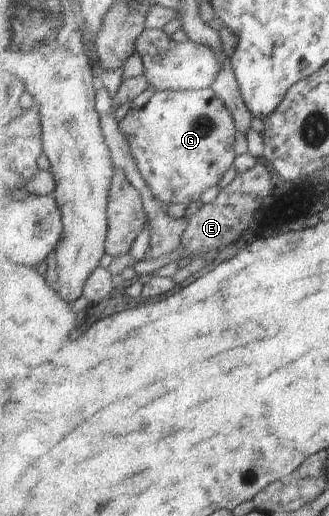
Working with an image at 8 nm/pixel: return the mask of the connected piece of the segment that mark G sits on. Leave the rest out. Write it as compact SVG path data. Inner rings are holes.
M214 89L155 92L144 106L129 109L118 123L129 142L140 174L164 208L170 204L190 204L192 200L198 200L208 188L222 180L236 160L237 123Z

